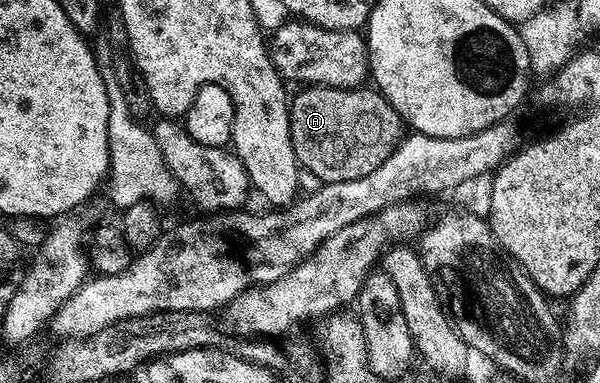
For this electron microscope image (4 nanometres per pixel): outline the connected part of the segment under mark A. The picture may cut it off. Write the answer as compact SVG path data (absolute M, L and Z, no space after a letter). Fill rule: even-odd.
M309 85L289 105L289 132L298 164L315 173L322 184L367 177L397 148L402 138L401 115L376 89L346 89Z

